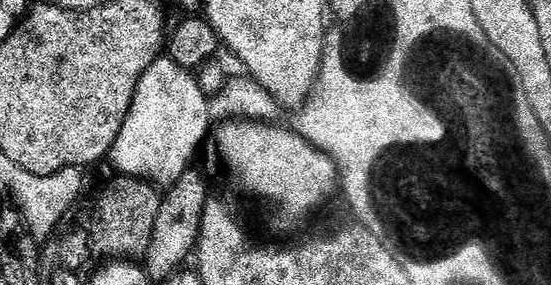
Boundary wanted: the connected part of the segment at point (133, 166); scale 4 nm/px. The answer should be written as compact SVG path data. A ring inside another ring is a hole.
M197 76L192 81L148 81L142 78L130 116L118 142L110 148L108 161L123 177L138 177L151 185L169 187L182 181L195 164L194 156L210 128L212 111Z

